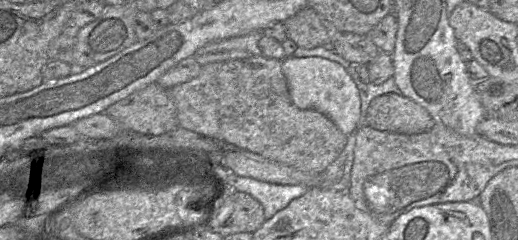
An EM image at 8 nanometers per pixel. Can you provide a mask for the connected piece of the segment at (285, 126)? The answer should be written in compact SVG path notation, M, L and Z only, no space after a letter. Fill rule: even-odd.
M251 56L243 60L209 63L201 66L197 77L167 90L175 103L179 126L301 171L323 173L340 156L347 143L348 136L327 116L294 105L280 60Z

